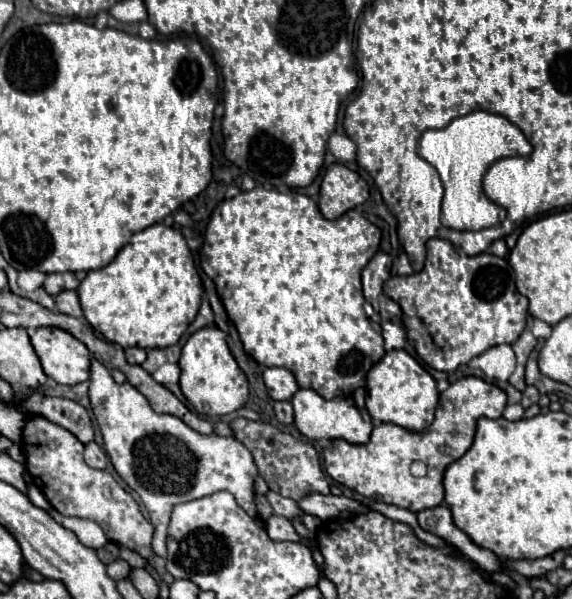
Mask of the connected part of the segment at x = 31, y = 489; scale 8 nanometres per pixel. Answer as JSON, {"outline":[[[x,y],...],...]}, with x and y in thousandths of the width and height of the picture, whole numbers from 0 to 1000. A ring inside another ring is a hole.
{"outline":[[[45,808],[45,815],[49,815],[49,835],[63,845],[63,848],[73,848],[73,851],[87,851],[91,845],[87,845],[87,838],[80,835],[80,828],[59,811],[59,808]]]}

